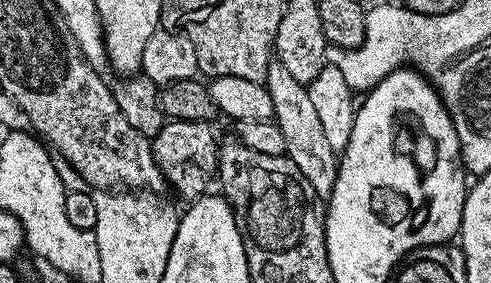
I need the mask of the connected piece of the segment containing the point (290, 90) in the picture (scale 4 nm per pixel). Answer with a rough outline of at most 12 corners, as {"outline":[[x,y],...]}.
{"outline":[[270,63],[263,83],[288,156],[315,194],[335,186],[339,156],[308,87]]}

